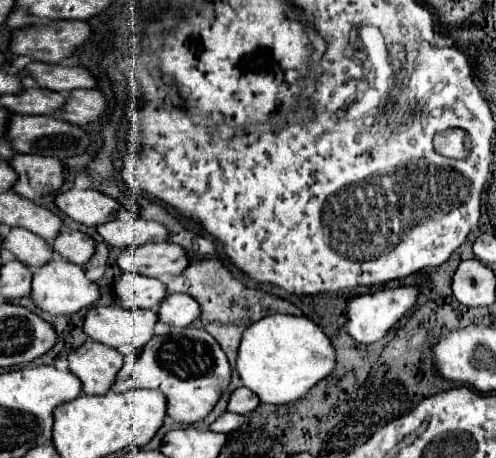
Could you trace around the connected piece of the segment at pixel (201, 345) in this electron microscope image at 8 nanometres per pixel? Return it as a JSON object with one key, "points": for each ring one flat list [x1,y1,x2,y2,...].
{"points":[[188,327,180,335,156,335,152,337,142,353,128,357,120,369,112,389,116,393,132,391,138,387,160,389,168,399,168,415,178,423,202,421,218,403,222,393,228,389,232,379,232,367,220,343,214,341,204,329]]}

